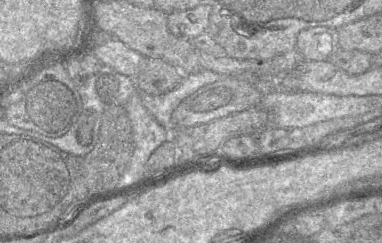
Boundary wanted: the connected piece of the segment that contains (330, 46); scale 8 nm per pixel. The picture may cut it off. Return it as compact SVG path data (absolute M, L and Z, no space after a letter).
M310 27L302 30L296 41L296 49L307 61L326 61L340 47L336 29Z

